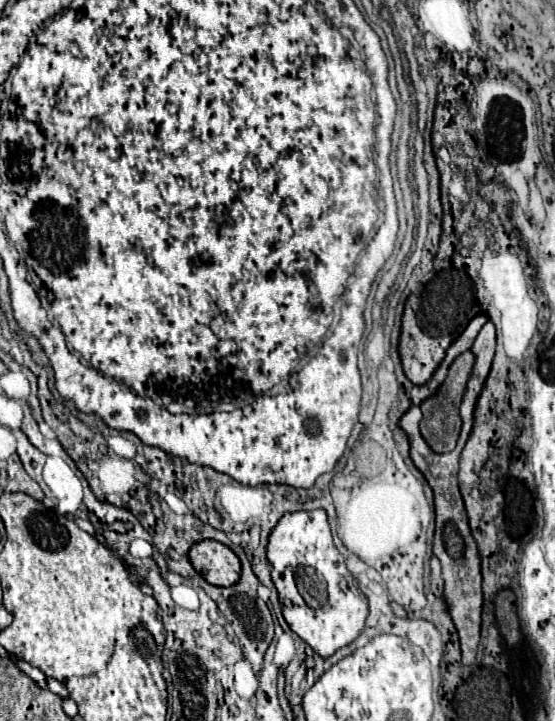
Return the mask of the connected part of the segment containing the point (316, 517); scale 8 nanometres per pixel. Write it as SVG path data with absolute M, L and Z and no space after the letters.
M315 509L315 511L295 511L295 513L285 513L275 529L269 533L267 541L267 561L271 565L271 579L273 585L279 593L279 601L283 603L283 617L289 623L289 627L313 647L315 653L321 657L333 655L337 649L345 647L365 627L367 619L367 599L359 591L357 581L353 575L347 571L343 557L339 555L337 547L333 545L331 539L331 529L327 523L327 513L325 509Z

